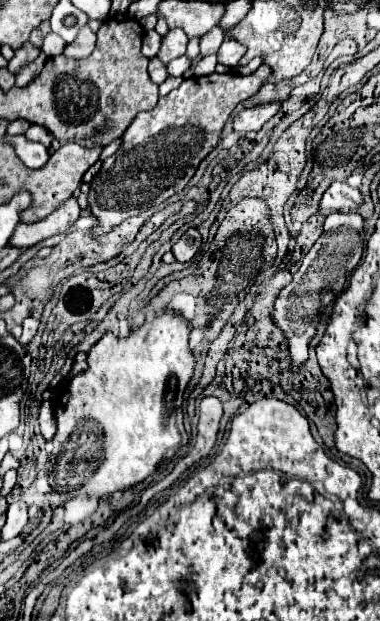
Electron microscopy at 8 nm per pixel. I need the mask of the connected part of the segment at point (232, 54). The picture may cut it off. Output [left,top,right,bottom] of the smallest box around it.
[217,36,245,66]

